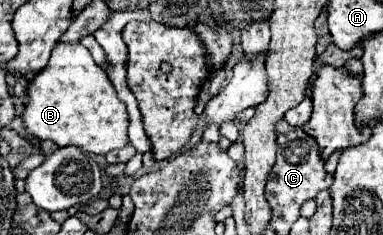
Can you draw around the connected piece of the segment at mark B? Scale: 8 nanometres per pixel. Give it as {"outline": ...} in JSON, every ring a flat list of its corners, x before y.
{"outline":[[79,42,73,44,57,44,57,48,51,54,51,62,47,68,43,68,31,82,27,90,27,104,23,110,23,122,27,126,27,132,39,140,51,140,57,146,79,146,85,152,91,154,107,154,115,148,123,148,129,144,127,126,129,126,129,114,127,106,117,98,117,92,107,78,105,70,95,64,89,50,81,46]]}

